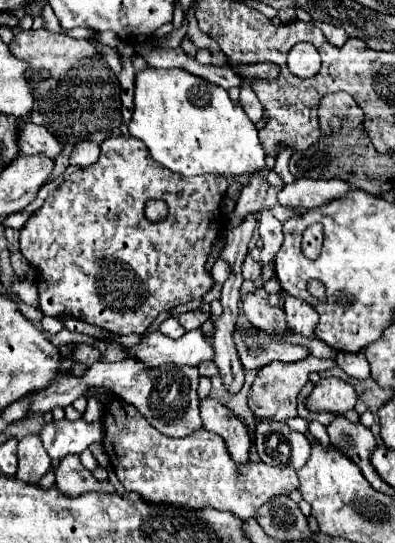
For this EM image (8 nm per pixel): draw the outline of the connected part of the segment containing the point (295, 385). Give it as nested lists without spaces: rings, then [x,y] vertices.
[[[306,358],[302,362],[296,364],[282,364],[282,362],[272,362],[264,368],[258,370],[256,380],[250,386],[248,392],[248,408],[252,410],[252,414],[256,418],[270,418],[270,420],[278,420],[278,422],[286,422],[288,418],[296,418],[296,406],[298,406],[298,394],[304,388],[304,384],[308,382],[308,376],[312,372],[324,372],[336,366],[336,358]]]

